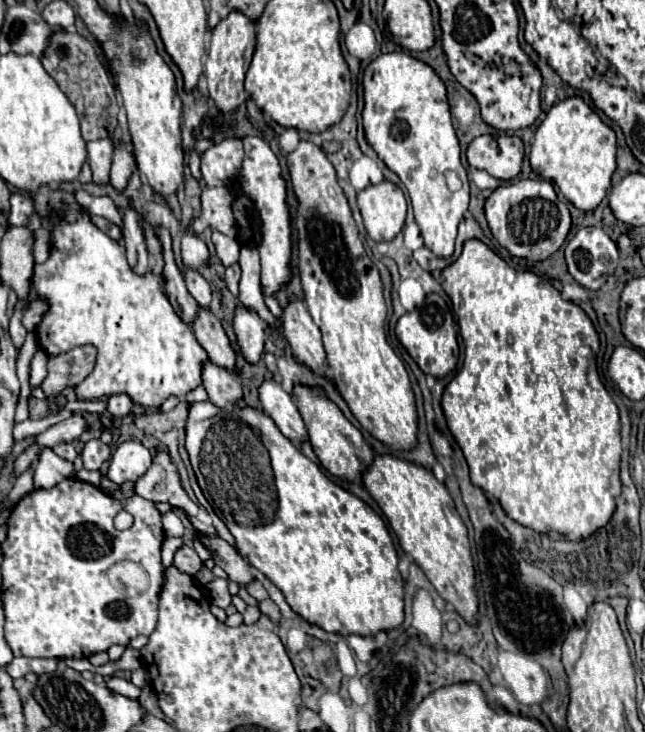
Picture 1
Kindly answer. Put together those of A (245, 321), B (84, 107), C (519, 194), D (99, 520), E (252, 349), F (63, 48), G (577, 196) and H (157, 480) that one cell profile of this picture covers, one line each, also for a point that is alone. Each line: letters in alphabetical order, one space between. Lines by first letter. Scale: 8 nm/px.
A E
B F
C
D
G
H

